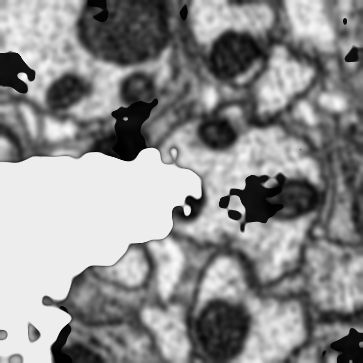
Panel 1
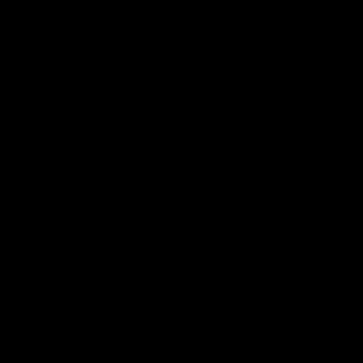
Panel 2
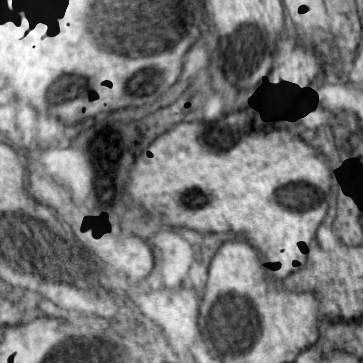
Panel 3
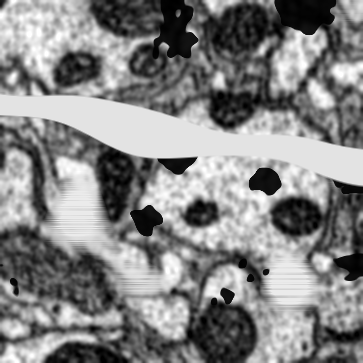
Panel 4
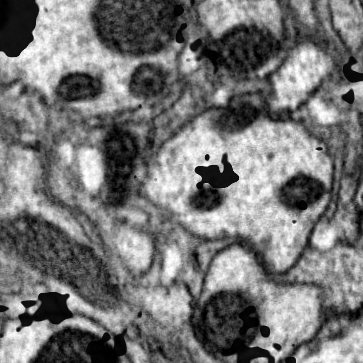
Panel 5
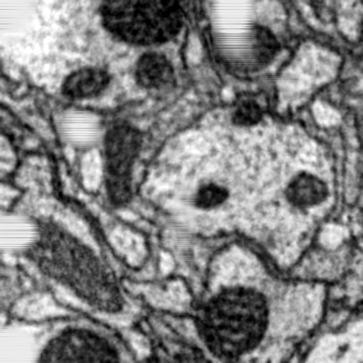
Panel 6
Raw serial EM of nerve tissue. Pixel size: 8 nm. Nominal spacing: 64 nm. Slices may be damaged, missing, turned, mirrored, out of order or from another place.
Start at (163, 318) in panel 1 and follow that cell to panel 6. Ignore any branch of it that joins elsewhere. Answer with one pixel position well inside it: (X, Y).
(174, 297)

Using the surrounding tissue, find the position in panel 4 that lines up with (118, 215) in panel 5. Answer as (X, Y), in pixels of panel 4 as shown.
(117, 229)

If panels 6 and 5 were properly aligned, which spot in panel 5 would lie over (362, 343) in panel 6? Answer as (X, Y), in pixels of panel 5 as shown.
(362, 347)

